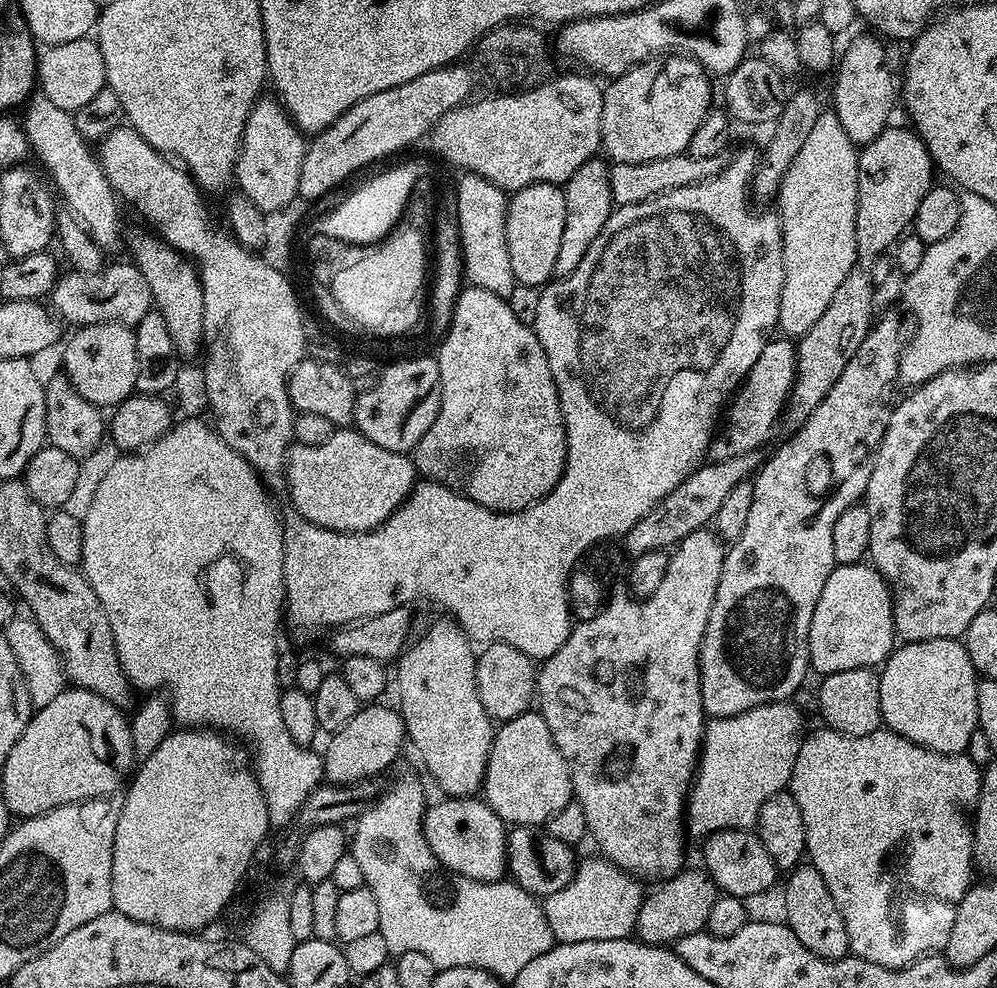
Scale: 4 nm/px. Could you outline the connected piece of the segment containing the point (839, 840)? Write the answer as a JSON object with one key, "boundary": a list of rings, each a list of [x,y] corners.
{"boundary":[[[820,726],[817,732],[810,732],[800,741],[798,758],[794,760],[794,774],[790,778],[787,791],[791,792],[794,802],[798,802],[798,810],[802,810],[802,826],[806,826],[807,859],[818,870],[818,874],[822,874],[826,890],[830,890],[830,898],[834,898],[842,914],[842,922],[846,922],[849,953],[887,968],[905,968],[907,964],[924,956],[939,953],[946,946],[946,938],[950,938],[950,929],[954,927],[954,914],[958,914],[958,902],[962,902],[966,890],[974,883],[972,829],[969,817],[964,817],[964,807],[967,804],[968,807],[975,805],[980,798],[981,765],[974,763],[967,754],[951,756],[935,752],[926,746],[918,746],[902,738],[902,734],[891,732],[887,726],[861,736],[847,736],[827,726]]]}

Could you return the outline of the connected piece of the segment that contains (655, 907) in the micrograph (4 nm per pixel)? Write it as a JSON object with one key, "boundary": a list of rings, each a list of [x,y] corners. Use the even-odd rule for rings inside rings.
{"boundary":[[[685,867],[675,876],[669,876],[657,888],[660,888],[657,892],[649,891],[645,895],[638,910],[634,932],[643,943],[672,946],[677,940],[707,929],[710,910],[714,907],[718,889],[703,867]]]}

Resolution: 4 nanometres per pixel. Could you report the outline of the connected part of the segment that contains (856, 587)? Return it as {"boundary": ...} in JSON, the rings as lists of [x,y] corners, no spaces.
{"boundary":[[[871,563],[837,564],[836,569],[830,574],[830,578],[826,578],[826,586],[822,586],[822,598],[818,598],[818,606],[814,606],[814,618],[810,618],[808,662],[811,671],[827,674],[859,668],[875,669],[877,666],[883,665],[884,661],[892,655],[897,644],[892,592],[888,588],[888,584]]]}

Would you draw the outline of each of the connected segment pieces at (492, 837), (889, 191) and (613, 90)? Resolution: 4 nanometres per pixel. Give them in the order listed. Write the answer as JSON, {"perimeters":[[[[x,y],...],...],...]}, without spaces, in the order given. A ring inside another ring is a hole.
{"perimeters":[[[[440,798],[437,804],[429,803],[424,814],[424,837],[441,866],[459,876],[481,880],[483,884],[505,879],[508,870],[508,833],[504,820],[498,818],[491,806],[480,798]]],[[[908,126],[905,128],[886,127],[869,144],[859,149],[858,198],[854,218],[856,264],[850,266],[850,274],[846,274],[846,278],[842,278],[841,284],[838,285],[838,290],[834,290],[834,298],[830,298],[830,306],[822,310],[822,318],[818,318],[818,322],[814,322],[814,326],[810,326],[810,330],[806,330],[806,334],[799,337],[796,344],[796,381],[792,383],[792,394],[786,405],[786,420],[788,416],[789,429],[799,428],[805,418],[812,413],[814,406],[818,406],[818,402],[822,402],[822,398],[830,394],[830,386],[834,386],[834,382],[842,378],[842,370],[846,370],[846,362],[854,358],[858,346],[862,346],[866,334],[872,329],[874,313],[877,311],[878,288],[870,278],[870,266],[874,266],[874,258],[885,255],[896,241],[911,229],[912,219],[918,210],[918,202],[922,202],[922,198],[934,187],[932,172],[934,173],[932,155],[929,154],[928,148],[920,141],[915,131]]],[[[661,54],[651,60],[636,64],[626,74],[607,81],[603,89],[602,122],[600,123],[600,142],[603,151],[609,152],[618,164],[641,164],[654,162],[654,158],[670,158],[687,153],[690,138],[702,118],[706,118],[709,108],[713,107],[710,73],[697,60],[683,54]]]]}

